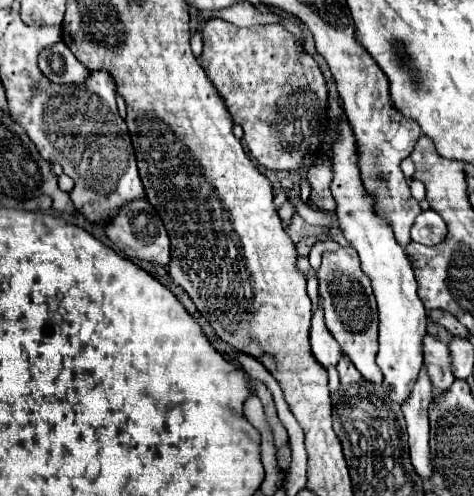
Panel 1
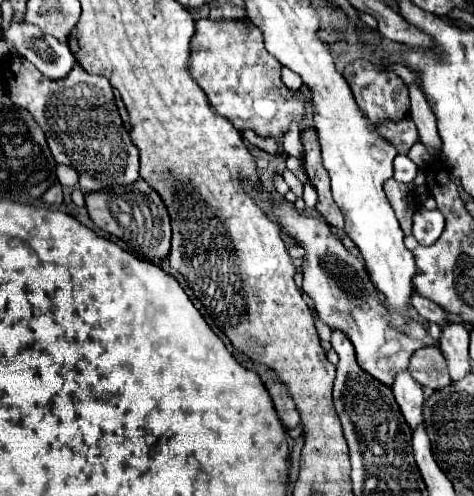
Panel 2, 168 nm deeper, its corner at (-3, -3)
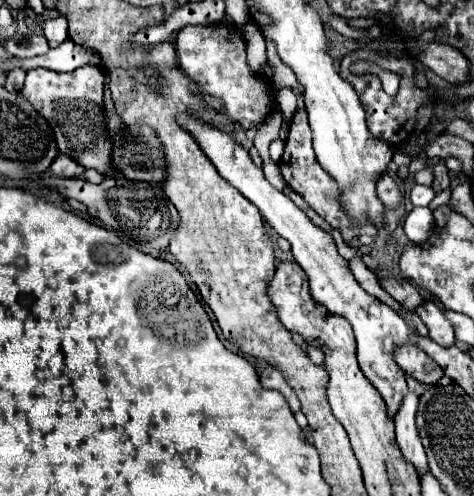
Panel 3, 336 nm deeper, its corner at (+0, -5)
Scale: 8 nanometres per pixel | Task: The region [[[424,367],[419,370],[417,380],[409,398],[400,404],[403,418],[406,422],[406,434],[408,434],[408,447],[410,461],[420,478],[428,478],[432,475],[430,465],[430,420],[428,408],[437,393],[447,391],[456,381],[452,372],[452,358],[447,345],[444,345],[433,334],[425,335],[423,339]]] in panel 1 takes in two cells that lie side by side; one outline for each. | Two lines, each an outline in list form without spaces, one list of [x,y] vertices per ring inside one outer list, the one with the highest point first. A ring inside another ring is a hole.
[[[433,334],[423,339],[424,366],[437,393],[447,391],[456,381],[452,372],[452,358],[447,345]]]
[[[424,366],[419,370],[409,398],[400,404],[406,422],[410,461],[420,478],[432,475],[428,408],[435,395],[436,391]]]

